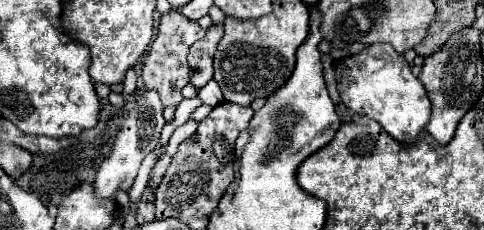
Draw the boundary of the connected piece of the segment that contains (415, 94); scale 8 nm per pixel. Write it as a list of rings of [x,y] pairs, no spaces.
[[[388,44],[368,46],[364,52],[342,58],[336,64],[336,82],[342,102],[354,114],[366,114],[402,144],[410,144],[430,122],[430,100],[422,82],[412,74],[404,56]]]

